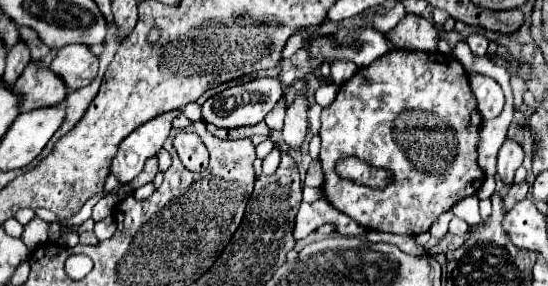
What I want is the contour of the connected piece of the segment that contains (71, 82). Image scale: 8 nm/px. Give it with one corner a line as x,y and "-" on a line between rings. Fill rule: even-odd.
71,44
71,46
63,46
57,52
49,68
55,70
59,78
63,78
67,90
77,90
87,86
95,78
99,60
89,52
85,44

